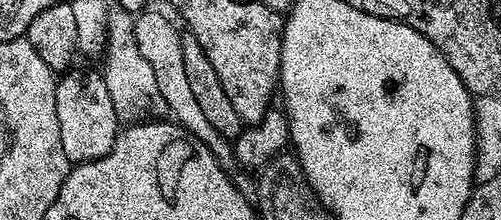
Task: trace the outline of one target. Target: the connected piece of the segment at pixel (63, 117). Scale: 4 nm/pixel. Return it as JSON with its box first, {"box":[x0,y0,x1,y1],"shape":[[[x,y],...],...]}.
{"box":[55,70,119,166],"shape":[[[70,70],[58,79],[55,90],[55,114],[59,114],[59,138],[63,141],[63,154],[67,154],[70,165],[76,166],[95,162],[103,158],[115,146],[115,138],[119,131],[119,121],[115,114],[115,106],[111,103],[111,94],[107,94],[107,82],[100,71],[77,72]]]}

